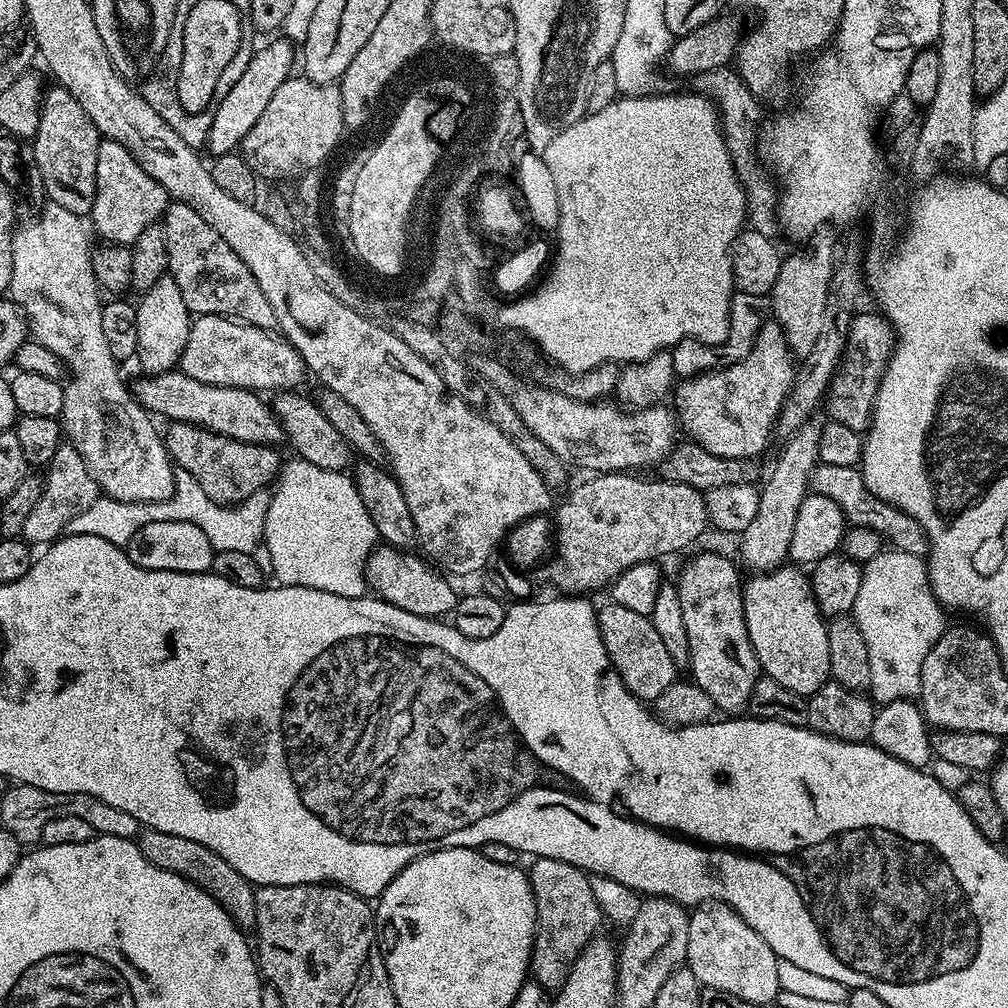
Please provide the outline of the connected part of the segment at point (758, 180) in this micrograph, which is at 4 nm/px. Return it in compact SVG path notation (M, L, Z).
M728 66L715 68L712 72L701 72L695 80L695 91L699 95L707 96L722 113L720 129L724 131L726 148L736 168L736 173L740 175L744 191L748 193L747 227L758 234L775 237L781 231L780 217L776 214L778 188L773 177L762 167L762 160L758 155L758 133L762 128L761 101L744 85L740 73Z

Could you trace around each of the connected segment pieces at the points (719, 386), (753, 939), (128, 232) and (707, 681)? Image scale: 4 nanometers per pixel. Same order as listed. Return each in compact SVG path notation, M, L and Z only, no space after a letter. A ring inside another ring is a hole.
M769 318L746 358L725 364L722 370L681 379L675 385L674 411L679 427L683 431L685 428L701 448L710 454L718 454L718 458L746 460L759 457L768 439L774 436L776 420L797 371L782 326Z
M719 902L701 904L691 909L688 918L688 941L686 942L686 954L688 955L686 967L692 971L694 978L698 978L701 986L722 990L734 998L742 998L753 1006L760 1004L772 1004L780 991L778 982L778 958L770 946L766 946L766 938L758 934L737 914L733 908Z
M101 139L96 145L96 197L90 213L90 228L108 244L131 246L151 224L163 217L170 203L164 187L155 184L138 166L131 152L113 140Z
M700 552L685 562L676 584L682 602L682 619L686 621L686 638L690 642L691 679L714 698L717 709L724 714L740 714L747 709L754 682L762 675L746 630L741 569L733 560L716 552Z

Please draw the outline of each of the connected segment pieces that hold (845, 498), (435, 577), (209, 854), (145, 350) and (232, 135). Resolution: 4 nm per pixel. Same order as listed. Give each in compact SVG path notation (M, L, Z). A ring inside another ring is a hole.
M819 463L810 477L810 488L812 492L838 502L849 525L879 532L887 543L888 540L892 543L889 545L897 552L909 552L921 558L927 557L928 536L922 530L922 526L918 526L918 522L910 518L910 514L894 507L890 502L878 499L866 486L864 475L860 473L859 467L826 466Z
M377 546L368 556L368 564L364 567L366 584L372 588L379 599L387 604L398 606L410 614L444 618L456 610L458 593L448 585L449 577L441 574L427 559L419 555L408 556L407 551L391 546Z
M144 828L138 837L140 853L146 862L154 862L162 870L170 870L170 874L178 874L190 882L194 882L202 890L212 895L224 909L232 915L241 930L252 930L256 926L256 888L226 862L226 858L218 858L214 850L206 850L202 842L190 842L190 838L182 838L178 834L166 834L162 830Z
M165 274L150 286L139 297L136 304L138 314L138 350L135 359L140 360L143 371L150 376L173 371L179 365L180 355L186 346L186 338L190 338L193 313L189 312L182 299L182 290L178 290L178 282L174 282L171 274Z
M287 38L272 40L265 48L256 48L252 53L246 70L236 77L234 86L230 86L230 94L226 98L216 100L214 111L211 113L212 124L208 127L206 148L212 151L213 157L224 156L227 152L236 152L241 142L250 134L254 122L258 122L262 110L266 110L270 98L274 98L274 90L282 86L293 75L292 63L297 63L298 52L294 49L293 41Z

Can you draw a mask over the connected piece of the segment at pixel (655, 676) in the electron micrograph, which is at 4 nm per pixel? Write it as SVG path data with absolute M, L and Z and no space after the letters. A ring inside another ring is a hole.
M611 602L605 604L604 609L599 609L598 619L610 662L616 667L616 673L622 678L630 694L645 702L655 702L658 694L662 694L666 686L675 684L678 679L674 658L670 658L662 637L659 636L658 630L654 630L649 617L634 614L634 610L626 610L626 606Z

